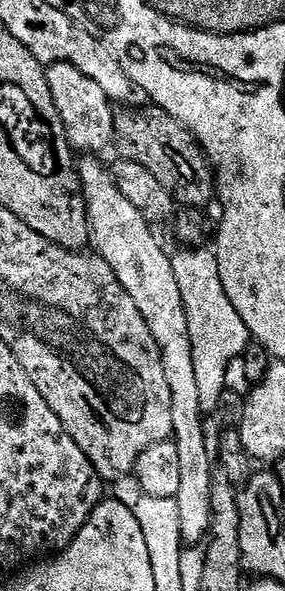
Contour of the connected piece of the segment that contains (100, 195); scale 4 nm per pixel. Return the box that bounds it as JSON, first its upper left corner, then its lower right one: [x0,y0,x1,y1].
[79,156,214,544]

